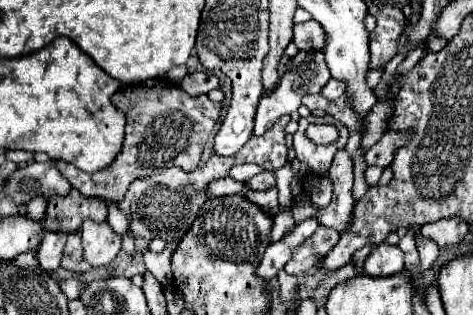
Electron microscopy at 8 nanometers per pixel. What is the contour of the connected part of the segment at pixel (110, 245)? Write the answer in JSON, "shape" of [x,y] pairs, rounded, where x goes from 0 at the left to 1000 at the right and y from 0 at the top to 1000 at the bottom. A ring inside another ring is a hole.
{"shape":[[[184,695],[171,721],[171,771],[180,829],[192,848],[230,841],[256,797],[256,752],[230,721],[230,708],[201,708]]]}

